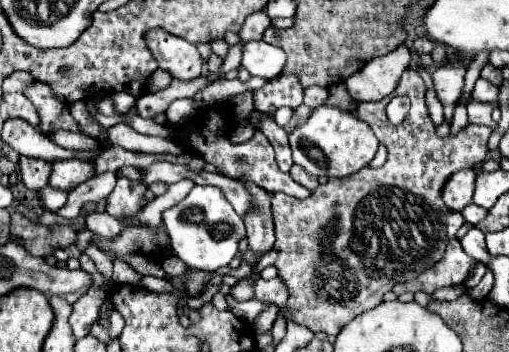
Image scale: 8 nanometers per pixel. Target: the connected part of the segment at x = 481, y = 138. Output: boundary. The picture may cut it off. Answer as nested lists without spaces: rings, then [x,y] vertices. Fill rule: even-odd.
[[[407,69],[401,77],[401,83],[391,93],[391,97],[371,103],[359,103],[357,117],[367,121],[379,143],[383,143],[389,151],[387,163],[383,167],[379,169],[365,167],[349,177],[329,179],[325,185],[319,185],[305,201],[299,201],[283,193],[273,193],[271,199],[271,211],[275,221],[273,249],[279,251],[279,257],[275,259],[273,267],[277,269],[279,279],[285,283],[289,291],[289,299],[285,307],[279,311],[279,315],[285,321],[291,319],[299,325],[309,327],[313,333],[325,331],[337,335],[351,319],[355,319],[363,311],[375,309],[383,301],[383,295],[393,289],[393,285],[401,281],[409,281],[427,267],[433,267],[443,257],[447,241],[453,239],[455,233],[465,223],[461,213],[451,211],[443,203],[441,191],[447,179],[455,171],[471,169],[485,161],[487,139],[491,135],[491,129],[469,123],[457,135],[439,137],[429,117],[425,93],[427,87],[423,79],[415,71]],[[397,95],[407,95],[411,99],[411,111],[399,125],[391,125],[385,107]]]

